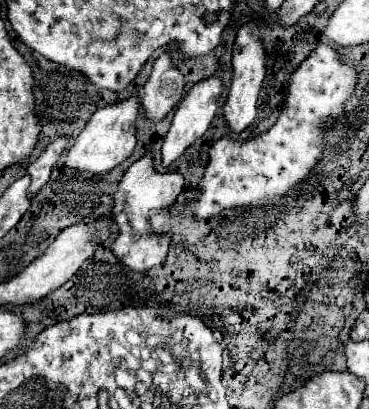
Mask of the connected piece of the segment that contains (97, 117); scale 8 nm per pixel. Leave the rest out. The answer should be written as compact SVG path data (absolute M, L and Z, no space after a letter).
M137 94L127 98L127 100L97 108L91 114L83 132L75 138L73 146L69 148L65 166L75 168L75 170L93 172L93 174L105 174L105 172L113 170L115 166L119 166L123 160L127 160L133 154L133 148L137 144L137 138L135 138L135 118L137 118L137 114L139 114Z

